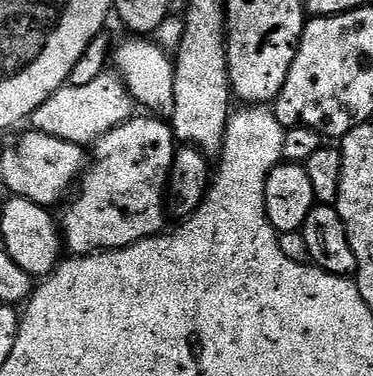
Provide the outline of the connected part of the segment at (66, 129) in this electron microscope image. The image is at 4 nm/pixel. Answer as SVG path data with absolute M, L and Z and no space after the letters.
M105 70L98 78L93 79L91 83L85 83L84 86L74 86L69 82L63 84L47 100L40 102L40 106L36 106L36 110L30 115L28 124L33 131L43 132L52 138L60 138L64 142L83 146L93 146L97 144L101 136L116 130L118 126L131 119L135 115L134 108L136 109L136 101L126 89L122 77L117 71Z

